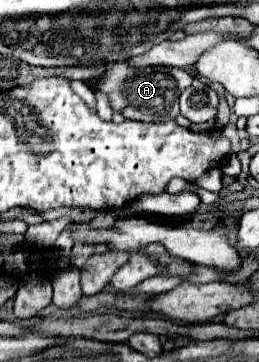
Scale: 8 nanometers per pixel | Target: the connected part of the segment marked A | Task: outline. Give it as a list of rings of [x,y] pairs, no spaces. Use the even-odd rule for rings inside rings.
[[[116,62],[106,68],[106,72],[96,80],[94,90],[108,96],[110,108],[120,112],[126,120],[138,122],[166,122],[178,116],[178,98],[184,88],[192,84],[190,72],[184,68],[170,68],[170,66],[148,66],[136,68],[130,72],[126,62]]]

